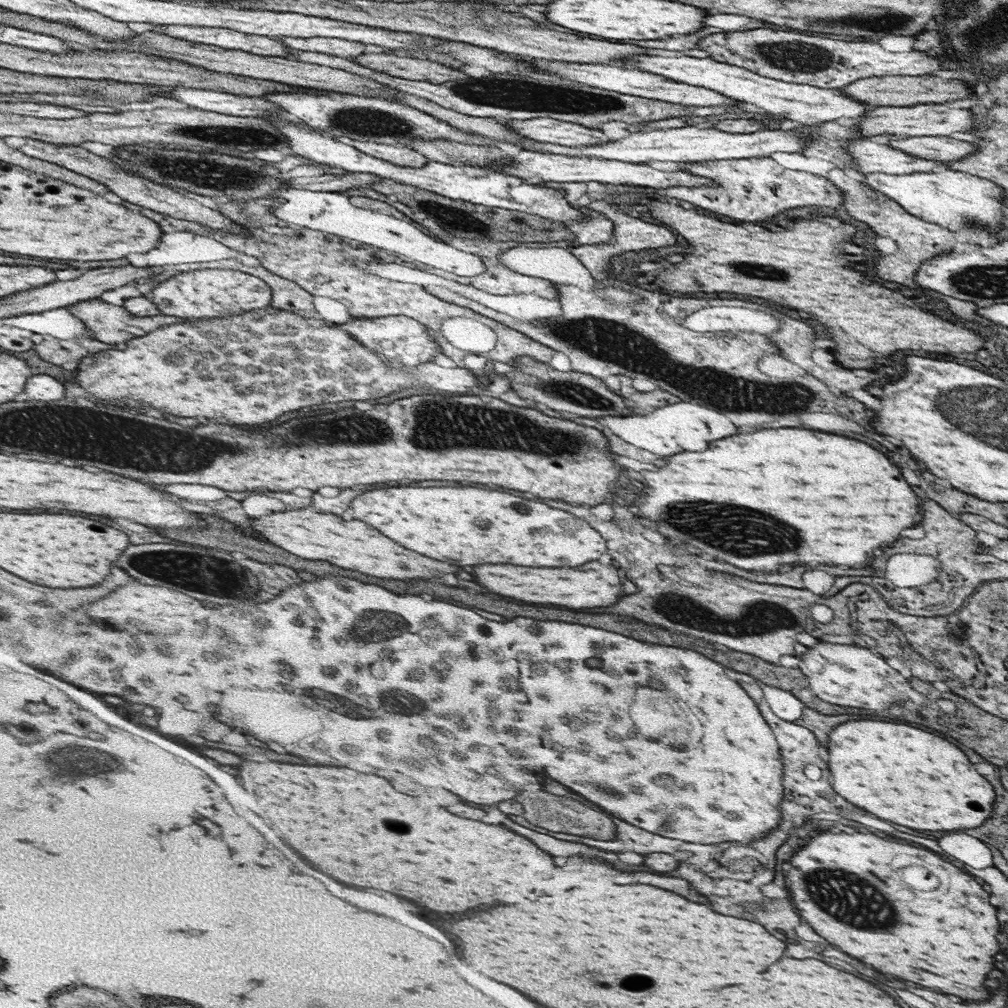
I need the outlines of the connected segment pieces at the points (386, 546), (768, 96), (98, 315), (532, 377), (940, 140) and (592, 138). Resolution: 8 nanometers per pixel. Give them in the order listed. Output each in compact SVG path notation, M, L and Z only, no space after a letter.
M288 510L288 512L274 512L266 518L254 520L254 530L264 536L268 542L278 544L280 548L302 556L302 558L316 558L326 560L330 564L338 564L342 568L352 568L368 576L376 578L394 578L394 580L410 580L410 578L432 578L436 572L458 572L460 568L436 562L426 558L418 552L406 550L394 540L382 536L378 530L368 526L360 520L340 520L334 514L320 514L312 510Z
M632 55L630 58L619 60L619 62L605 62L605 64L632 67L633 69L665 76L676 82L704 87L733 98L735 101L755 104L758 108L764 108L766 113L770 115L796 120L808 127L819 122L835 121L837 118L842 118L842 116L844 118L860 118L867 113L867 109L871 108L870 105L845 95L840 89L821 89L817 86L774 80L735 64L729 65L716 62L710 57L690 58L680 56L680 58L672 58L672 56Z
M100 298L70 305L69 310L86 325L86 328L88 328L90 332L93 332L94 339L113 345L122 344L122 342L127 343L133 338L144 336L153 330L158 330L160 327L170 326L177 322L185 321L183 318L168 316L162 313L159 313L156 316L134 316L133 314L130 314L124 306L116 306L106 303Z
M521 356L512 364L512 371L501 374L508 378L511 389L520 398L532 402L542 402L548 408L558 412L571 412L580 417L624 417L631 413L630 404L618 396L616 392L608 390L603 379L596 378L591 374L584 374L578 371L562 372L554 369L546 362L538 362L529 356Z
M946 136L894 138L888 145L906 154L917 156L918 158L945 163L951 160L962 160L979 149L979 146L974 143L956 140Z
M531 118L530 120L507 120L518 134L530 140L550 142L580 148L593 144L606 144L610 138L600 129L564 122L554 118Z

